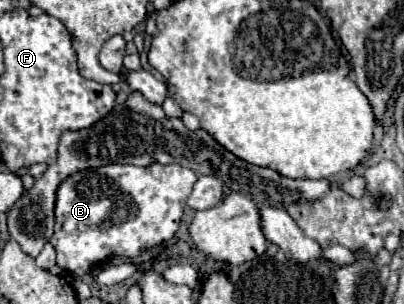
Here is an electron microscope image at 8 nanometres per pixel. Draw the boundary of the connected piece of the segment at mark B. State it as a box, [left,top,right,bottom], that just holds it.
[50,163,196,275]

